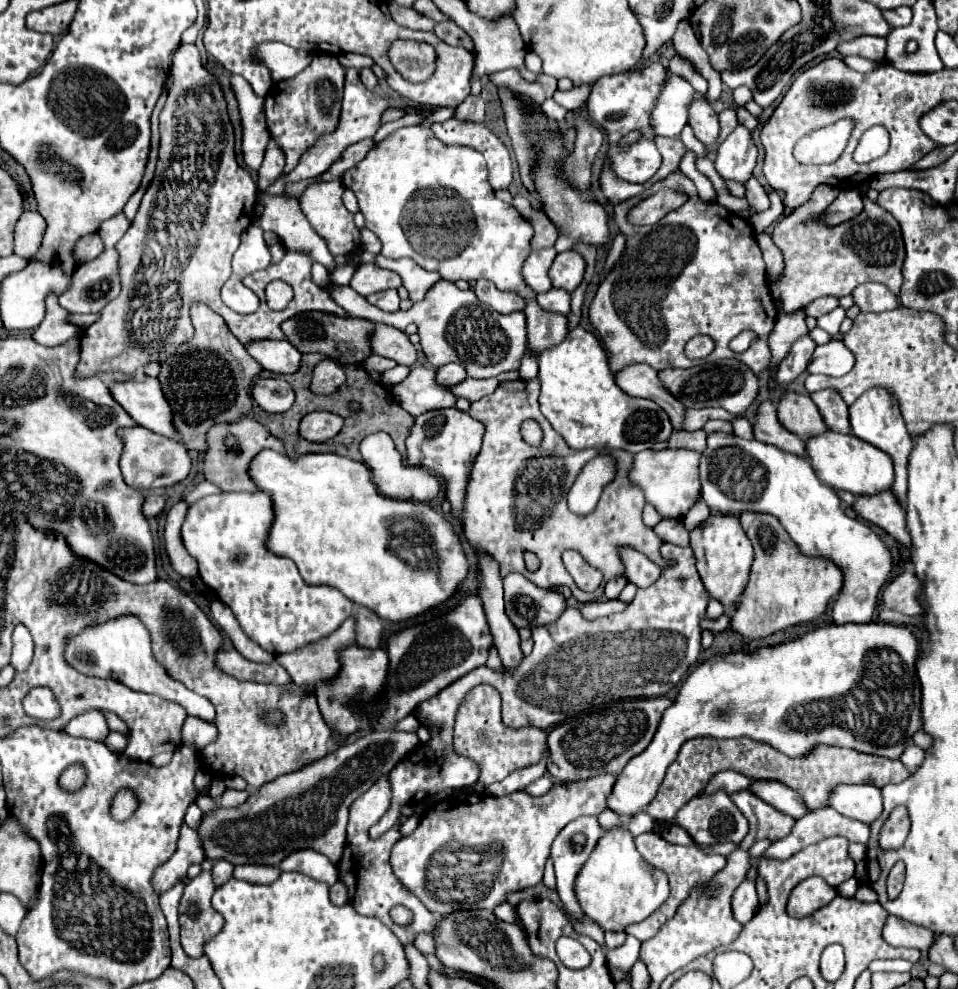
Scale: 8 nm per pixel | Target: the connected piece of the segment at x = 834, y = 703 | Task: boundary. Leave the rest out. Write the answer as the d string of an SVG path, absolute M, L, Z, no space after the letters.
M829 624L815 628L795 640L761 646L753 652L715 654L699 664L679 688L675 702L663 712L659 728L645 752L631 758L631 764L617 776L607 806L619 816L633 816L657 794L667 768L679 748L689 738L753 738L765 742L787 756L805 756L817 744L845 746L865 754L899 758L911 736L921 730L921 686L915 674L919 644L915 636L899 624Z

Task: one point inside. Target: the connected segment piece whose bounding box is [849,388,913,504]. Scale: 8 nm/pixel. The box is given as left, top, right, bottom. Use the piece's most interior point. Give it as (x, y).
(875, 417)

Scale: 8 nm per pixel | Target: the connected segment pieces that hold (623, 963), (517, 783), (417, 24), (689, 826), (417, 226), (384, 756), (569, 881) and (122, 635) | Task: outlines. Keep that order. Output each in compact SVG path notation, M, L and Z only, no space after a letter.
M627 936L625 944L621 944L615 950L607 950L605 952L605 960L607 960L607 968L613 970L623 970L629 972L633 968L633 964L639 958L639 946L641 942L635 936Z
M549 752L533 766L527 766L527 768L521 768L513 774L509 774L503 782L497 782L497 784L491 784L487 788L489 794L495 794L495 796L501 796L501 794L509 794L509 792L515 792L515 790L521 790L525 788L529 782L541 778L545 774L545 764L547 764L547 758L549 758Z
M389 2L389 12L391 12L391 18L399 26L405 26L411 30L423 30L423 32L429 32L435 28L435 20L431 20L427 16L419 16L419 12L415 12L415 8L403 8L395 2Z
M715 792L711 796L695 796L677 812L675 824L683 826L699 844L743 840L749 830L745 816L739 812L739 808L731 802L731 798L725 792Z
M409 126L393 132L383 142L375 144L367 156L353 168L349 168L343 178L343 186L353 190L359 202L359 210L363 212L365 226L377 234L383 244L381 254L387 258L411 258L425 270L435 270L445 280L491 280L499 290L515 290L527 300L525 316L527 316L527 350L539 356L543 350L559 344L567 336L567 316L545 312L537 304L537 294L523 282L521 264L531 254L529 240L533 238L531 224L519 212L497 200L493 188L487 180L485 158L467 146L447 146L437 140L431 128Z
M371 730L355 742L329 752L323 760L263 784L239 808L217 808L217 812L205 814L197 828L205 858L277 866L293 850L313 848L337 864L345 846L347 814L353 800L367 792L379 776L389 774L417 746L415 732Z
M581 816L579 820L573 820L571 824L567 824L555 838L553 846L551 846L551 858L555 862L555 876L557 876L557 892L559 892L559 898L563 900L563 906L569 914L573 916L583 916L577 900L575 900L575 894L573 894L573 880L577 876L577 872L581 870L581 866L587 862L589 854L593 852L597 840L601 838L603 834L603 828L599 826L597 818L595 816Z
M119 616L111 618L107 622L89 624L85 626L77 636L71 636L65 644L63 656L69 666L79 670L81 674L91 674L97 678L113 678L129 686L131 690L157 694L165 700L173 700L181 704L189 716L197 716L201 720L213 722L215 710L211 704L207 704L205 698L189 692L183 682L169 676L169 672L155 660L151 650L151 638L145 630L145 624L137 616Z

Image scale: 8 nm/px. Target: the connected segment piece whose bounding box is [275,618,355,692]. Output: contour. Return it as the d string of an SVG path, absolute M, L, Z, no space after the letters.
M347 618L333 634L305 644L293 652L287 654L279 654L275 656L275 660L289 672L291 680L297 686L303 686L305 690L313 690L315 682L323 676L333 676L339 668L337 652L343 646L349 646L355 642L355 634L353 634L353 620Z

